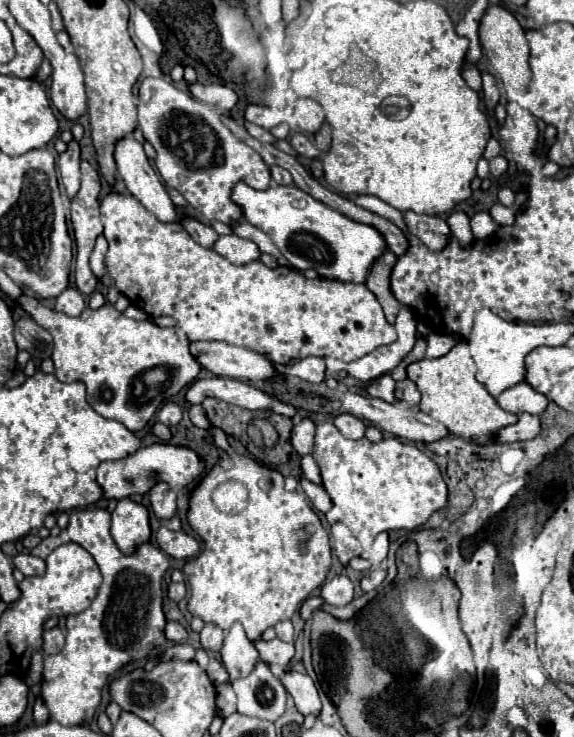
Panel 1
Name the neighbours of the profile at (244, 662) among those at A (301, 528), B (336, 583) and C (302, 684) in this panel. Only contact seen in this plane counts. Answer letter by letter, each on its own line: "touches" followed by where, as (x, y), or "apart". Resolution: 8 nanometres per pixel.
A: touches (243, 629)
B: apart
C: apart

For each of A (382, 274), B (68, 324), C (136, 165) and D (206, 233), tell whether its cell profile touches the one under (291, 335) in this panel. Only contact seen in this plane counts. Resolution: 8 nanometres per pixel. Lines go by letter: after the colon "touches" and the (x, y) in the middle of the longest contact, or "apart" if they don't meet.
A: touches (379, 302)
B: touches (184, 332)
C: touches (149, 211)
D: touches (193, 238)

